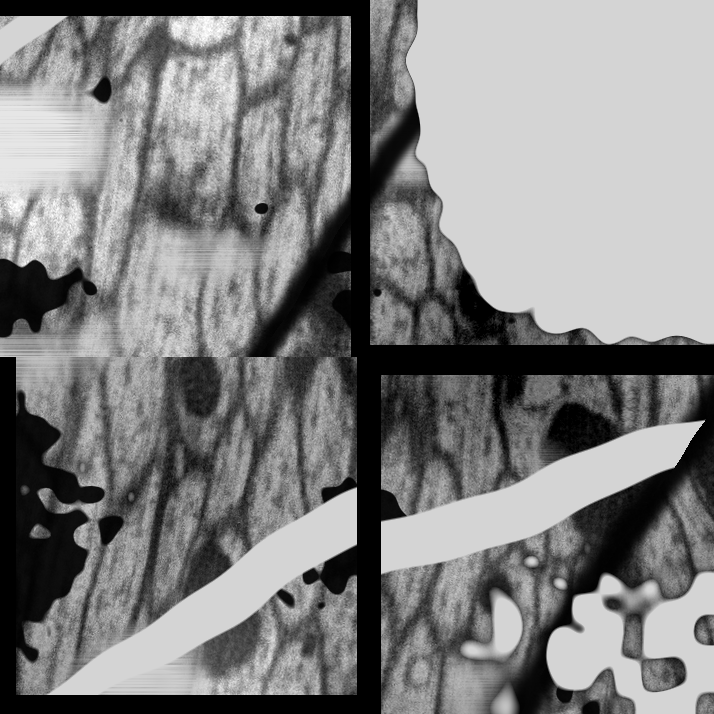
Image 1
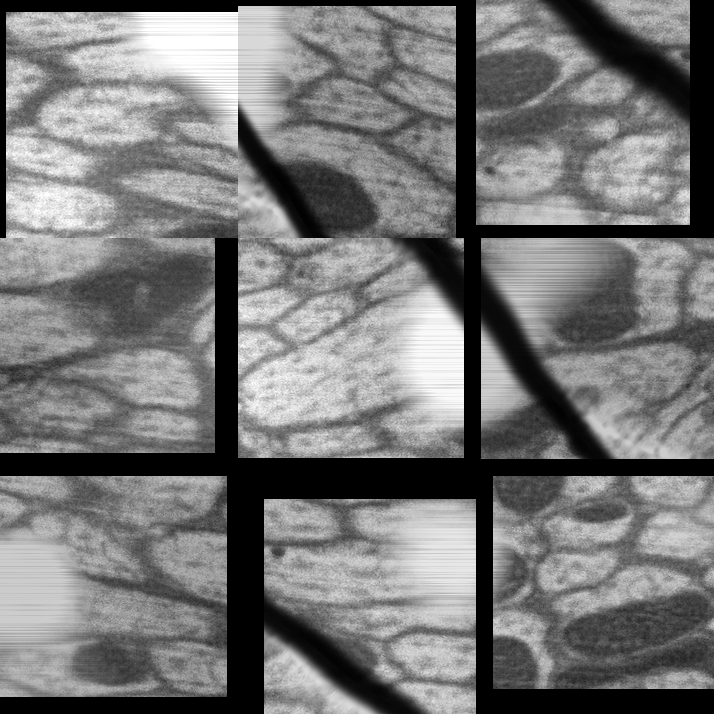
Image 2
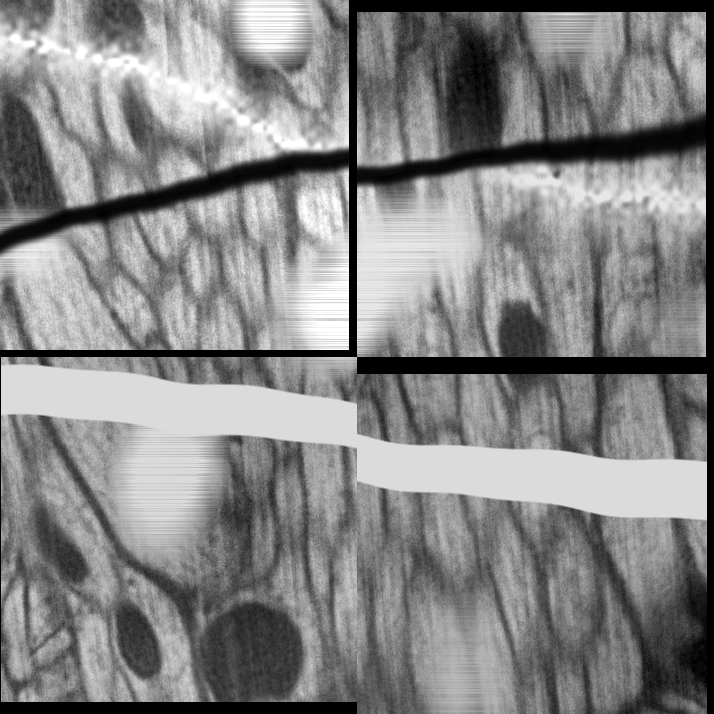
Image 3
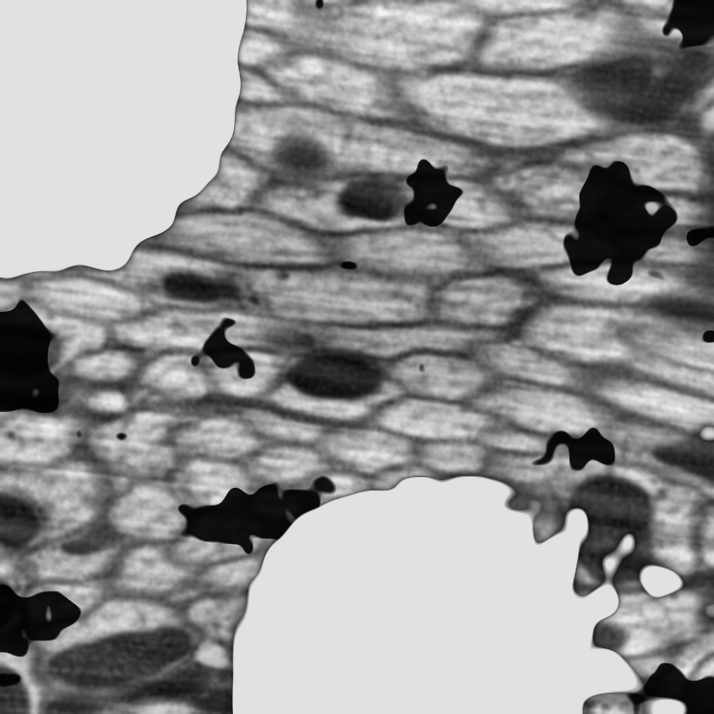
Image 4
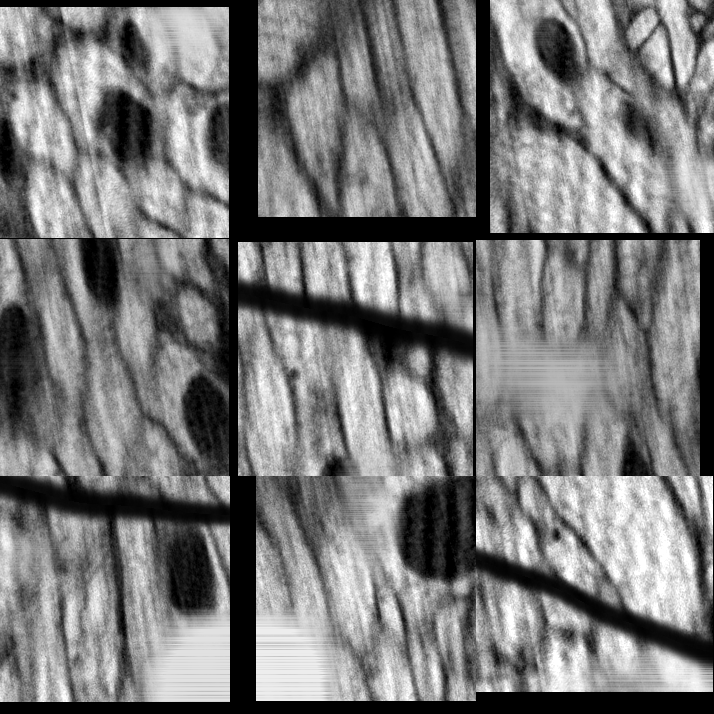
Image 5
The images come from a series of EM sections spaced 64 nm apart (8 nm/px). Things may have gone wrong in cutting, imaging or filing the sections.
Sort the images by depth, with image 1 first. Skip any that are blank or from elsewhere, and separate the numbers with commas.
1, 5, 3, 2, 4

